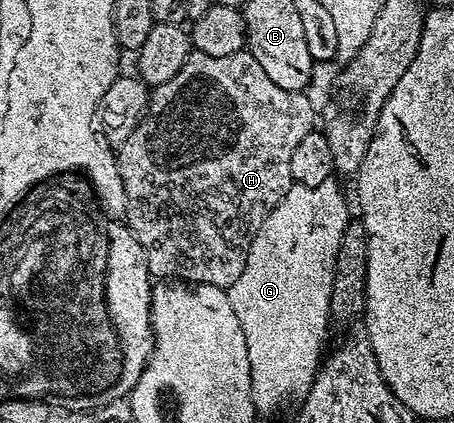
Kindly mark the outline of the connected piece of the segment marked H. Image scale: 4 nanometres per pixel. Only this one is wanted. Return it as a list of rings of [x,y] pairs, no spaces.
[[[243,50],[236,54],[228,54],[224,58],[212,58],[212,54],[191,51],[190,57],[160,86],[156,86],[150,92],[150,102],[146,106],[146,113],[142,120],[128,134],[128,138],[117,149],[118,173],[124,182],[124,194],[126,195],[126,219],[134,237],[140,242],[140,246],[146,252],[146,261],[151,277],[173,278],[179,281],[190,281],[192,283],[211,284],[228,290],[244,274],[244,266],[248,262],[248,250],[268,214],[288,194],[288,190],[293,186],[292,178],[292,154],[296,151],[296,146],[304,138],[304,134],[315,131],[316,113],[312,102],[308,102],[305,92],[289,92],[283,90],[281,86],[276,86],[268,74],[256,62],[256,58],[249,50]]]

